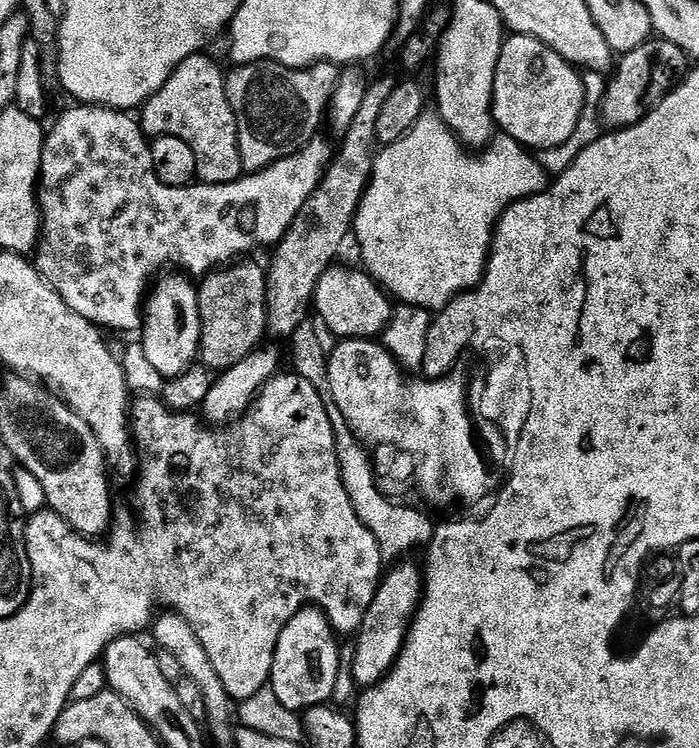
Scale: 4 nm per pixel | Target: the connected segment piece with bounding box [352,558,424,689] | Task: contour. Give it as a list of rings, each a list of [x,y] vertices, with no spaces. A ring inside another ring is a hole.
[[[408,558],[393,563],[383,573],[378,590],[374,594],[374,602],[370,602],[370,610],[366,610],[366,618],[360,631],[354,636],[356,653],[352,656],[352,676],[360,683],[361,689],[372,687],[395,666],[404,640],[408,637],[412,618],[420,606],[423,586],[421,565],[419,568],[418,565],[411,564]]]

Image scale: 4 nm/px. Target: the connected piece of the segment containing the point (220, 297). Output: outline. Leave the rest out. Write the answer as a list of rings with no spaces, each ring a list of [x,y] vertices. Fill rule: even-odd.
[[[252,258],[233,262],[223,270],[213,270],[199,281],[200,294],[200,350],[198,360],[201,365],[219,374],[230,366],[238,366],[242,358],[261,347],[268,326],[268,307],[266,306],[266,282],[268,274],[263,263],[255,264]]]

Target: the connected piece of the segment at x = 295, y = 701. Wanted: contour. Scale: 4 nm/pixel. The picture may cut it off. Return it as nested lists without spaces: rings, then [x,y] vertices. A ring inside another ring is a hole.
[[[315,606],[301,608],[282,630],[274,650],[270,686],[286,710],[302,714],[308,708],[328,704],[340,680],[340,644],[332,623]]]

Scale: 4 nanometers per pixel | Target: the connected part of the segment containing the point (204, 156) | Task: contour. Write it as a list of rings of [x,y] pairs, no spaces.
[[[208,54],[186,58],[172,71],[162,90],[143,104],[138,116],[145,136],[182,138],[194,150],[196,175],[206,184],[229,184],[245,175],[238,146],[238,122],[228,101],[225,79],[225,69],[220,69]]]

